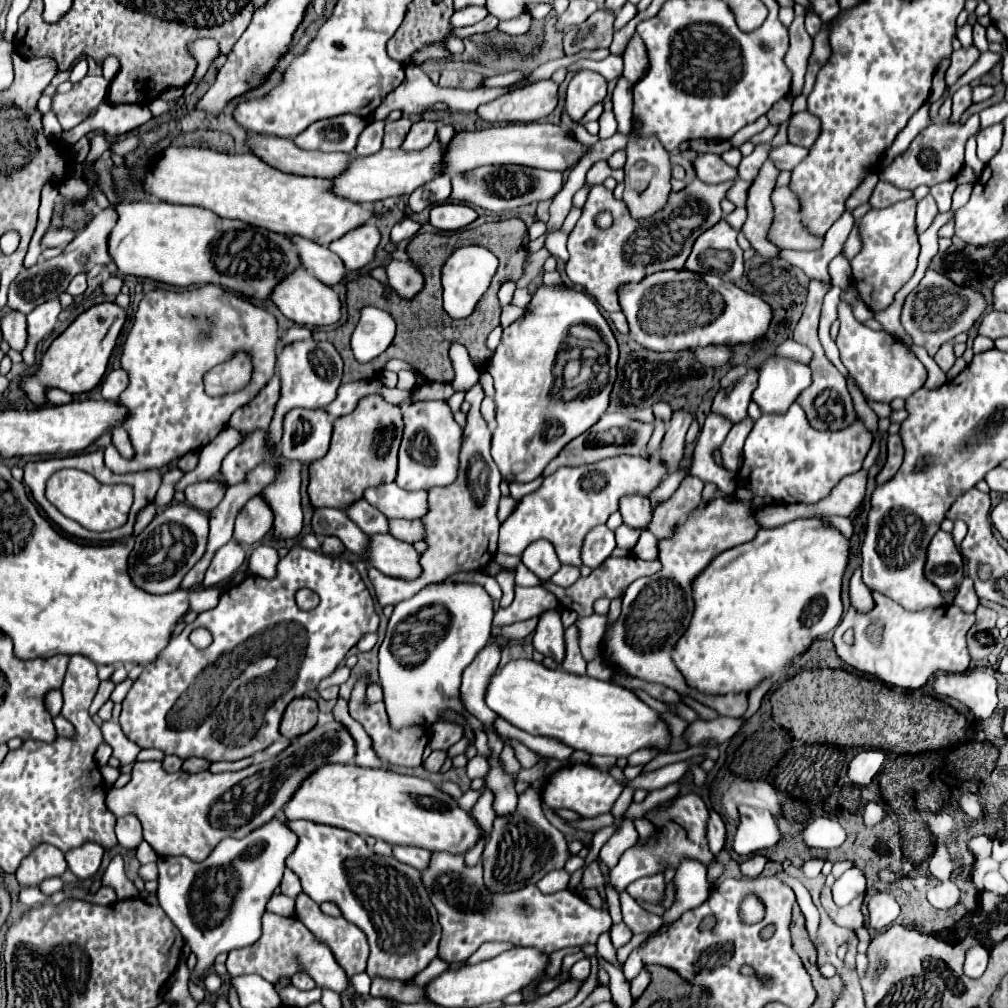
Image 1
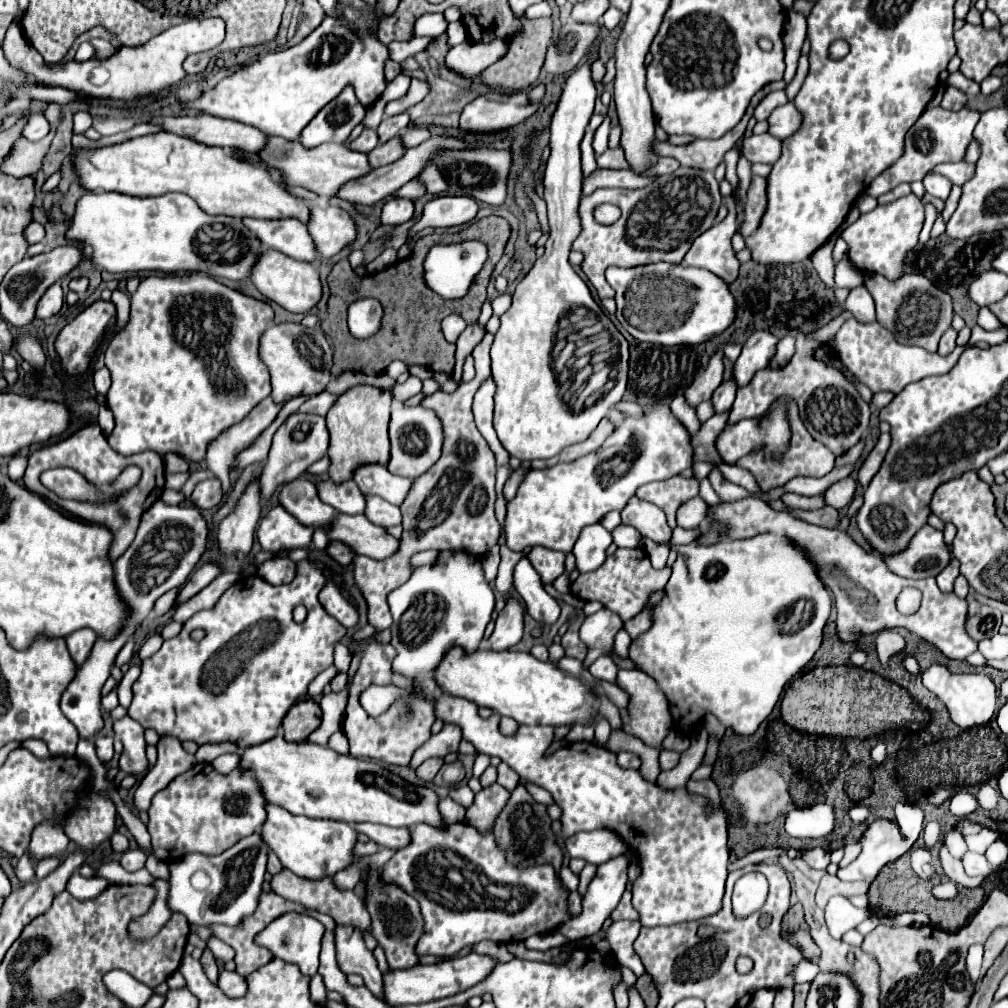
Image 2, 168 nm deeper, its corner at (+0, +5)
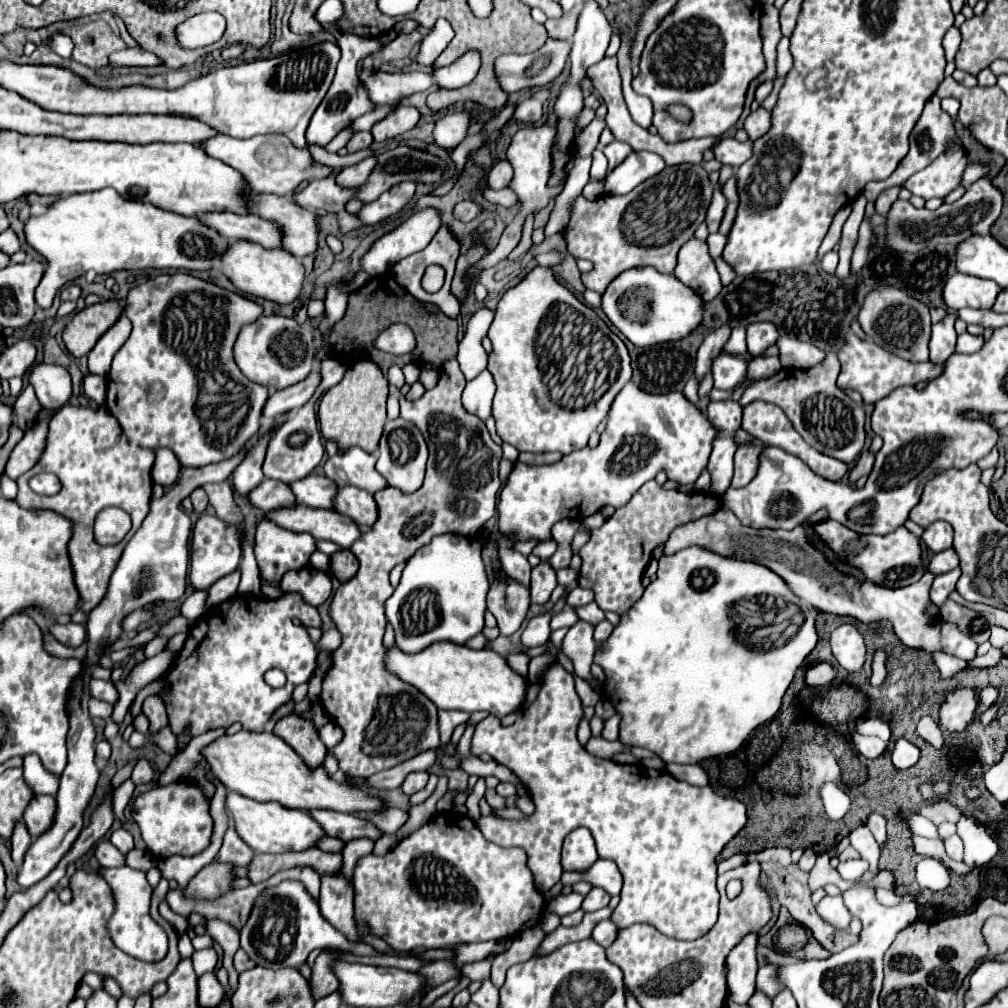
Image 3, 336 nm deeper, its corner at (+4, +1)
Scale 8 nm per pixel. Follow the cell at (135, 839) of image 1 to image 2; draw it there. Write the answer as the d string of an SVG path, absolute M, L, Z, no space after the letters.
M160 736L158 744L158 762L154 768L148 770L144 780L138 784L134 792L134 806L136 810L148 810L152 796L168 786L178 774L184 774L192 764L196 764L196 758L188 752L184 752L182 744L174 736Z

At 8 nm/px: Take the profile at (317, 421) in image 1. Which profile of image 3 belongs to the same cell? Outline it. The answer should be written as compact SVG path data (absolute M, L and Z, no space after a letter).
M310 400L306 406L302 406L286 424L284 428L280 428L266 450L266 460L264 460L264 476L272 478L272 480L280 480L286 484L292 484L304 476L308 476L322 460L324 456L324 442L322 442L322 434L318 430L318 420L316 420L316 412L314 412L314 400Z

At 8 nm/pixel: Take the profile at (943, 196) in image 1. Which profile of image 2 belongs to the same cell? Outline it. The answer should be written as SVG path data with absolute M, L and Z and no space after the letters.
M928 172L924 178L922 178L922 184L926 188L926 192L934 198L940 198L940 200L946 200L950 190L952 190L952 182L942 176L942 174L936 174L936 172Z

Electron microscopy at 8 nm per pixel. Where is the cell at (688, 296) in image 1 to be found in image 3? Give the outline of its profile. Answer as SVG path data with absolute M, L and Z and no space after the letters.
M648 266L622 272L616 276L616 280L612 280L602 296L602 310L606 312L608 320L634 346L652 346L690 336L700 328L704 308L706 302L700 300L700 294L694 288L680 284L674 274L662 274Z

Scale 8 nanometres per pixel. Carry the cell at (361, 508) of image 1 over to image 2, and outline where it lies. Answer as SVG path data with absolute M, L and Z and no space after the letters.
M322 480L316 484L322 502L330 504L342 514L364 514L364 494L356 488L352 480L334 484L332 480Z

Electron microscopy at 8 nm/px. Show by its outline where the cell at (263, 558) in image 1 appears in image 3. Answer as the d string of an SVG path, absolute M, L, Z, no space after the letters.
M308 566L296 572L286 572L280 580L280 590L298 592L308 604L320 606L332 596L332 582L326 572Z

